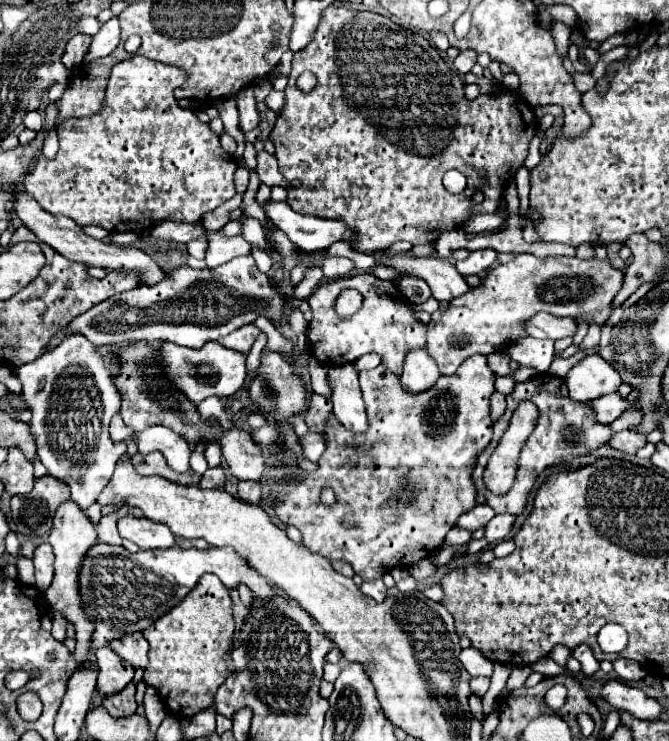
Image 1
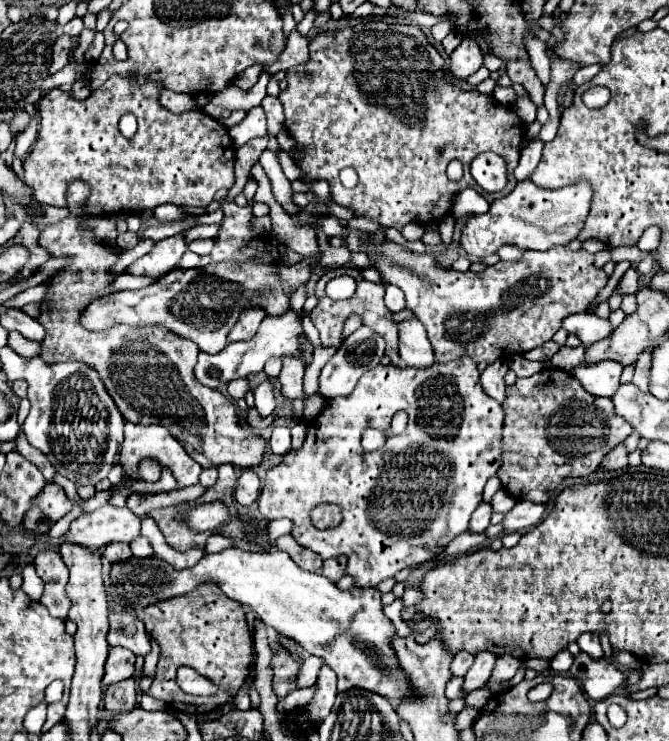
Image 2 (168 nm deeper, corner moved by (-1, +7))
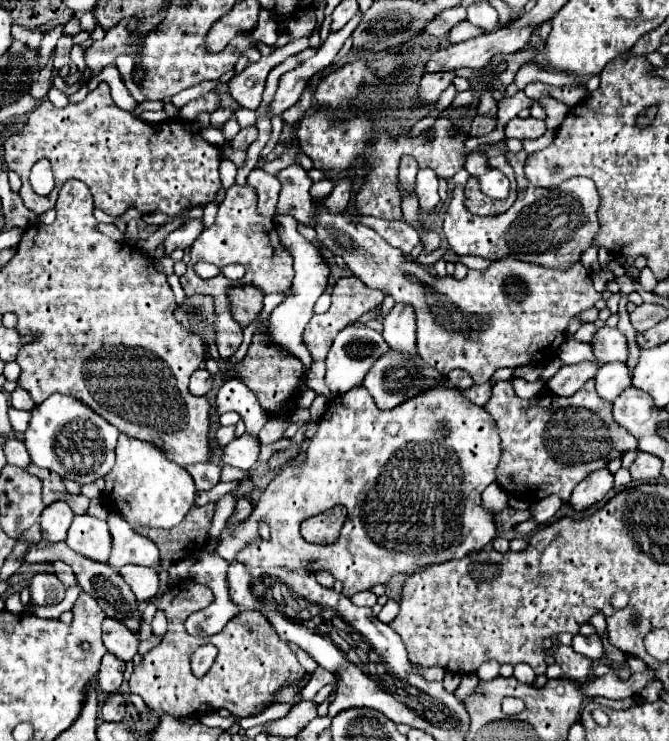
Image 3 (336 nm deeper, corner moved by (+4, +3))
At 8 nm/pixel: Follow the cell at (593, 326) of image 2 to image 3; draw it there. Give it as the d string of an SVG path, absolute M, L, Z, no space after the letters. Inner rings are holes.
M607 325L603 329L597 329L591 345L593 345L595 357L601 363L611 363L611 361L627 363L629 359L629 345L625 335L619 329L611 329Z

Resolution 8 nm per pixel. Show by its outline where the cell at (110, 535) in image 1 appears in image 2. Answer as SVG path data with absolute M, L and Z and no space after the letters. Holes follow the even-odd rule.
M112 543L112 545L104 545L104 547L102 547L102 555L104 555L106 561L110 561L110 563L116 563L116 561L120 561L120 559L126 561L126 559L132 557L128 543Z

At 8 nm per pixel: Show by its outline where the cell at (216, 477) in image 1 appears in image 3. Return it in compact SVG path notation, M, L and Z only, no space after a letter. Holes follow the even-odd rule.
M205 461L205 463L199 463L199 465L189 465L185 469L193 477L193 481L195 481L199 491L209 491L221 479L221 467L211 463L211 461Z

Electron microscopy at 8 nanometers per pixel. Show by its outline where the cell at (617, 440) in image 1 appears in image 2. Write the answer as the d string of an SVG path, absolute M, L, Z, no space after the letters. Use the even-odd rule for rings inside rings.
M620 443L620 445L616 445L614 451L610 451L604 457L600 469L604 469L604 467L606 469L620 469L620 467L626 467L626 465L628 465L628 451L626 451L626 445Z

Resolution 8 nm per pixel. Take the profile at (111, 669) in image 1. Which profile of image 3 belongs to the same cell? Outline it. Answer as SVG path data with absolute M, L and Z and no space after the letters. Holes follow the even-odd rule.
M105 653L99 673L97 673L97 683L101 691L105 693L117 693L117 689L123 683L123 671L125 671L125 661L119 661L115 655Z

